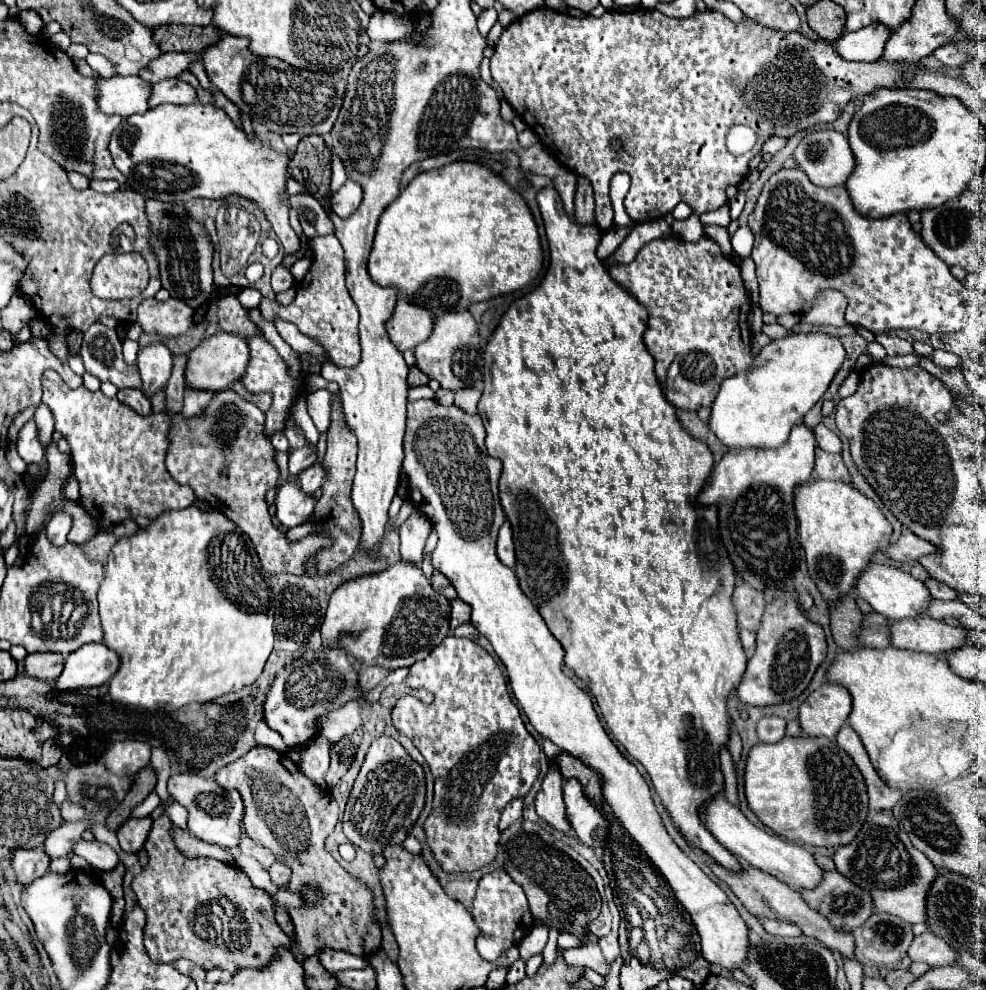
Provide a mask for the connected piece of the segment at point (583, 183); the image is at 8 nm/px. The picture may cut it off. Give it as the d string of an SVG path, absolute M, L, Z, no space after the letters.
M577 176L577 192L575 192L575 220L579 224L595 224L593 218L593 188L585 176Z

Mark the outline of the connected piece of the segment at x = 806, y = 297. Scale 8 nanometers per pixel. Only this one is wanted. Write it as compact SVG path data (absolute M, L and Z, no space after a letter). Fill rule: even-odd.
M779 170L765 184L759 202L749 216L749 228L755 236L755 246L751 258L757 264L759 280L759 306L765 312L779 314L804 314L813 304L813 296L819 290L835 288L841 290L848 299L846 321L853 326L861 326L877 332L889 332L895 328L915 328L921 332L957 332L967 324L967 290L951 274L949 266L925 246L921 234L913 232L907 214L899 212L887 218L867 218L861 216L845 186L817 188L813 192L813 182L803 170Z

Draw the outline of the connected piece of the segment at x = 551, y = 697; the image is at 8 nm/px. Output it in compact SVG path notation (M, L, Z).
M437 400L407 402L403 448L403 470L409 474L411 500L427 514L439 536L437 548L431 552L433 568L443 572L457 594L471 604L471 624L491 642L495 654L505 664L511 690L529 722L541 738L551 740L563 752L601 774L603 794L613 814L667 880L675 900L691 914L701 936L705 960L717 964L721 970L743 970L751 946L745 920L729 896L671 840L653 806L649 786L603 730L589 694L563 676L563 646L553 638L533 602L525 598L515 572L495 554L497 532L505 520L497 486L503 466L485 450L481 416L465 414L457 406L445 408Z

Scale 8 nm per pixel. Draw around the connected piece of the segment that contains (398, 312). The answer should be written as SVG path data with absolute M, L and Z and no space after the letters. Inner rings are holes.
M403 298L397 302L397 308L387 322L387 334L391 342L405 352L429 338L429 334L433 332L433 322L433 312L415 306Z

